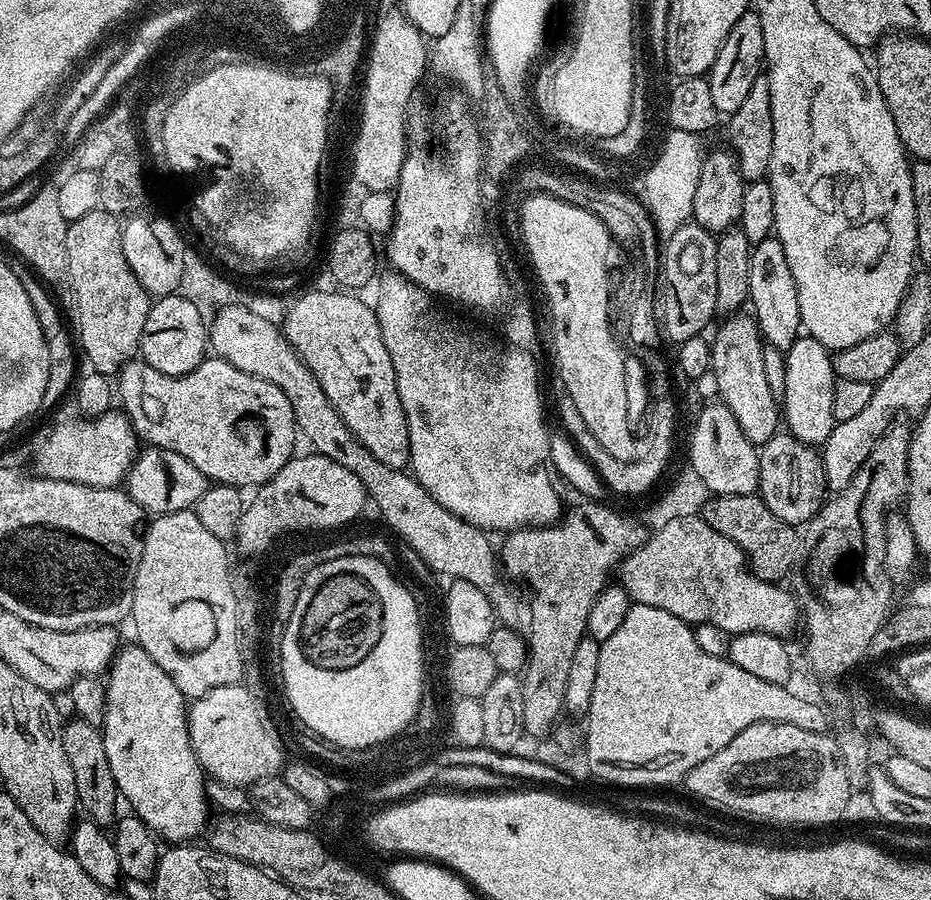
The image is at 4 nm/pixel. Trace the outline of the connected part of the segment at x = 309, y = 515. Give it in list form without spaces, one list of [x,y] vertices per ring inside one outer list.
[[[307,454],[308,456],[293,455],[266,483],[259,485],[256,497],[243,509],[240,521],[237,522],[234,544],[237,544],[246,555],[264,552],[271,546],[272,540],[279,538],[283,532],[300,532],[303,528],[340,528],[348,524],[366,505],[366,493],[362,482],[346,470],[346,466],[338,466],[338,462],[330,462],[330,458]]]

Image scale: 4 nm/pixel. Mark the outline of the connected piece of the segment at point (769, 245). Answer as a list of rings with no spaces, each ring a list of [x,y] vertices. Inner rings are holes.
[[[775,235],[767,236],[762,242],[751,245],[749,258],[749,294],[751,315],[756,317],[756,324],[760,327],[760,335],[766,344],[787,353],[790,346],[794,346],[797,336],[801,335],[802,325],[798,310],[798,286],[794,286],[794,274],[790,274],[790,265],[786,262],[786,250],[782,250],[782,242],[778,242]]]

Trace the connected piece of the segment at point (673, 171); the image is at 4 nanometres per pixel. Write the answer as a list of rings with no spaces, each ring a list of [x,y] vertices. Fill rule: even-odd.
[[[673,128],[667,134],[669,136],[665,138],[656,161],[645,170],[638,189],[640,201],[644,203],[648,212],[655,213],[656,204],[664,208],[662,232],[665,237],[674,234],[674,230],[692,220],[694,189],[698,187],[698,174],[705,158],[705,153],[700,152],[701,137],[697,133]]]

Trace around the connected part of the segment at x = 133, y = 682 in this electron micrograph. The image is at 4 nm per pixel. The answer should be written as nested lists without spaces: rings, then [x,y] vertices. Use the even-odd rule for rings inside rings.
[[[132,642],[129,648],[121,647],[116,653],[111,668],[106,673],[106,714],[102,731],[106,742],[106,759],[110,762],[110,771],[116,779],[116,791],[128,799],[131,811],[161,841],[192,842],[200,831],[210,824],[208,812],[208,789],[206,773],[200,767],[198,758],[192,749],[188,733],[188,708],[186,697],[174,686],[174,678],[146,654],[140,645]]]

